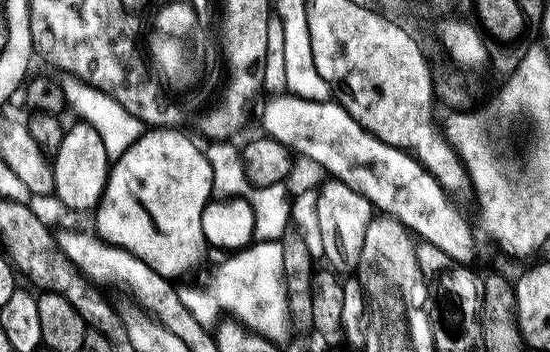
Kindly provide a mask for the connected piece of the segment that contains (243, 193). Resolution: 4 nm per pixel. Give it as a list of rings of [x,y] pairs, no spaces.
[[[210,141],[204,150],[208,157],[208,165],[212,165],[212,185],[214,195],[220,199],[241,197],[247,199],[254,207],[254,238],[257,242],[279,241],[292,223],[292,199],[283,184],[255,187],[250,182],[244,169],[241,150],[230,141]]]

